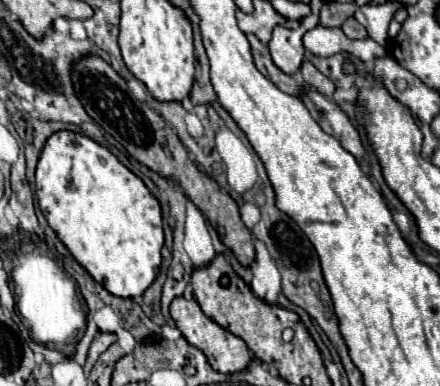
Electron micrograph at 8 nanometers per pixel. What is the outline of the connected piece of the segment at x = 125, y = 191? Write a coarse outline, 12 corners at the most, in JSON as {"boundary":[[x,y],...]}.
{"boundary":[[53,133],[35,195],[109,293],[153,283],[159,201],[107,147]]}

